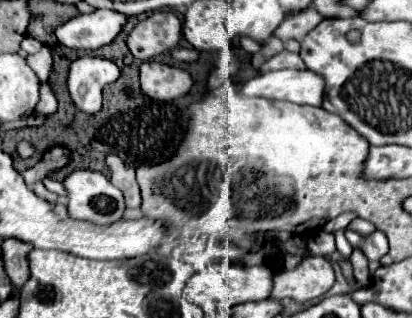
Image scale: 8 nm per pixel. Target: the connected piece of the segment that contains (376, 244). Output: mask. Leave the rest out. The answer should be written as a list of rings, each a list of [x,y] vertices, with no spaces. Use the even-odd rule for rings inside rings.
[[[346,229],[346,239],[354,245],[354,249],[360,249],[368,257],[368,261],[380,261],[380,257],[388,251],[388,239],[380,231],[374,231],[364,237],[356,231]]]

